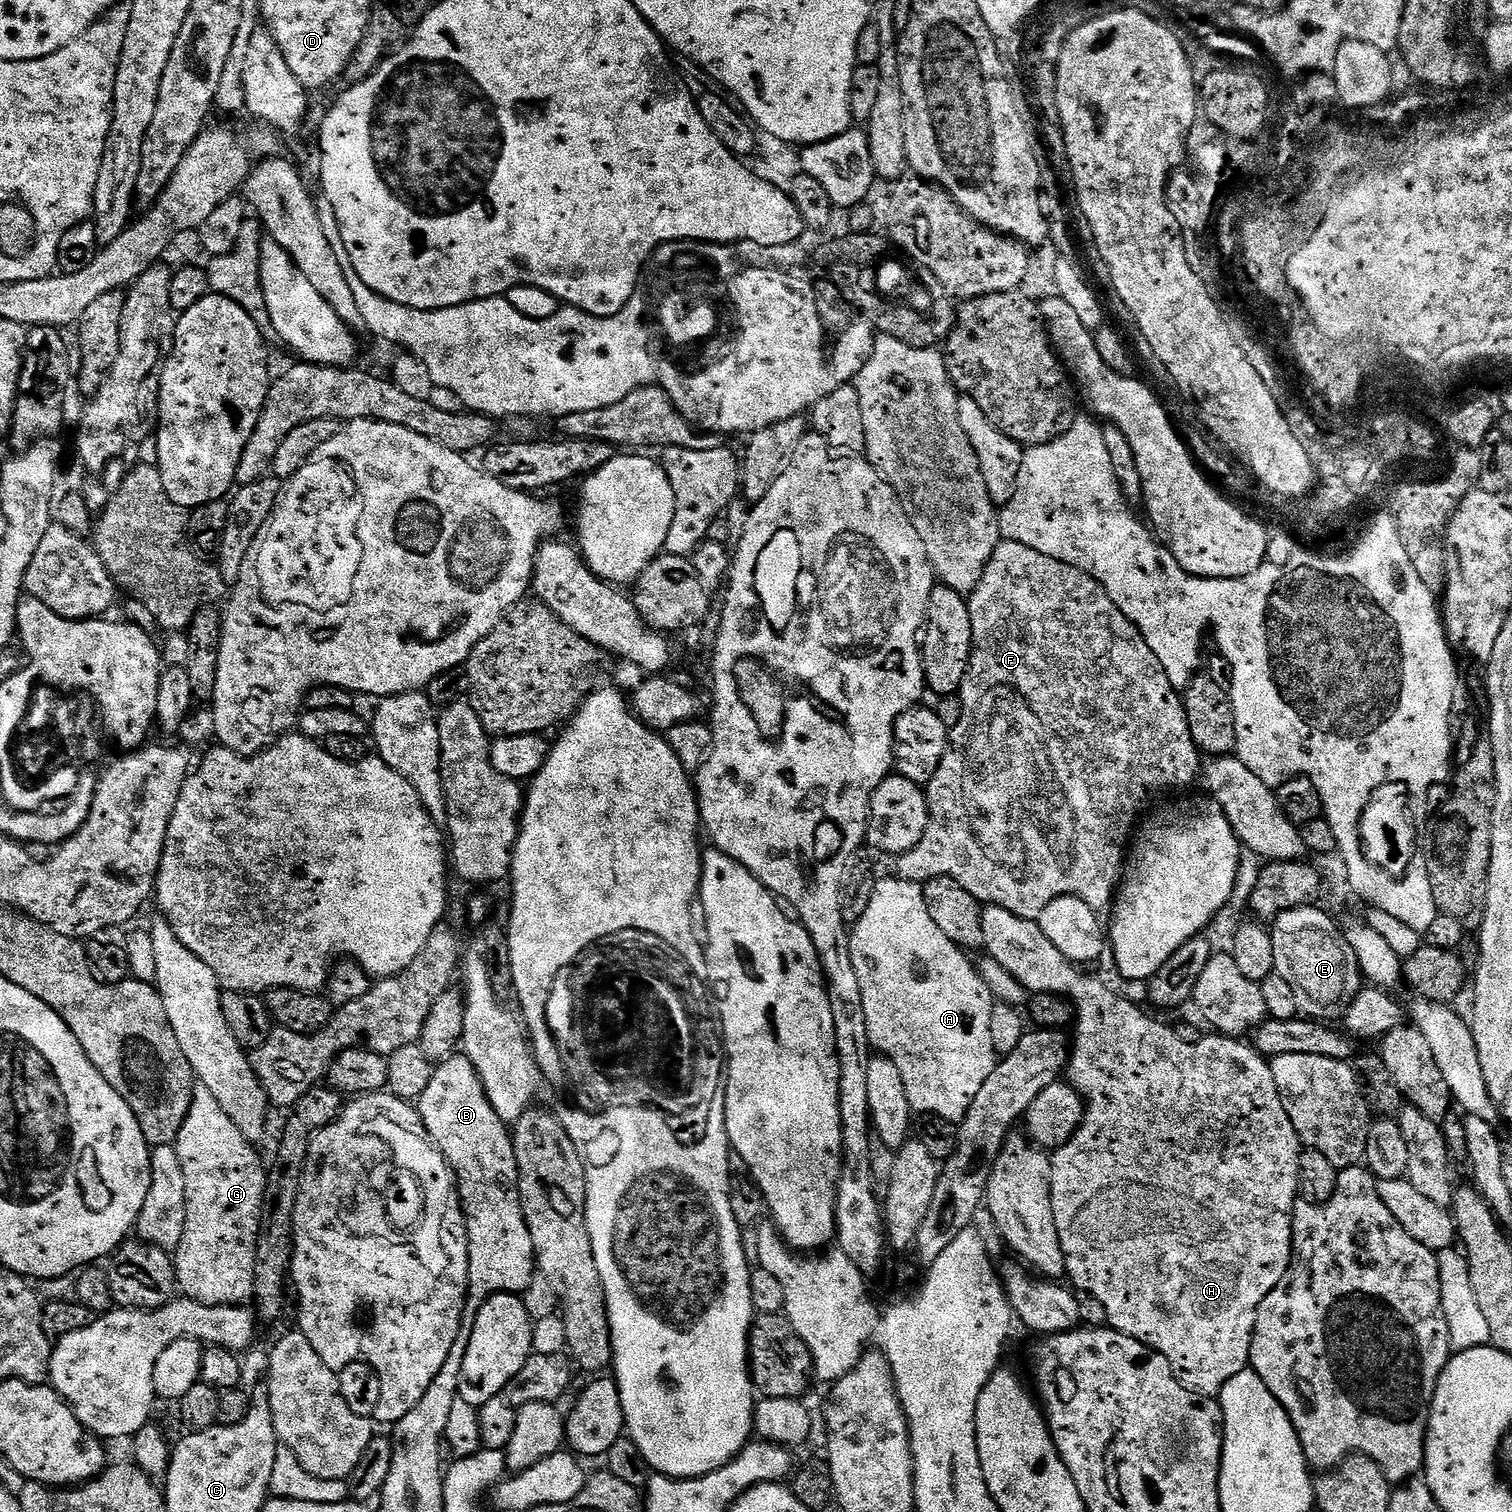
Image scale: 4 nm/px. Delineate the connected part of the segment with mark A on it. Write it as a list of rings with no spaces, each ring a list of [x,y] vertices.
[[[877,879],[874,898],[870,898],[866,914],[862,914],[862,918],[850,932],[850,958],[854,958],[854,974],[858,974],[858,986],[862,986],[862,1006],[866,1010],[866,1030],[870,1034],[872,1048],[879,1055],[888,1056],[890,1062],[898,1066],[902,1082],[906,1082],[906,1098],[910,1098],[913,1113],[941,1116],[953,1122],[963,1120],[966,1110],[970,1110],[970,1102],[974,1102],[974,1094],[982,1090],[982,1085],[985,1084],[986,1078],[990,1078],[998,1059],[994,1041],[990,1038],[990,1014],[994,999],[991,990],[980,976],[977,965],[971,964],[968,956],[969,953],[959,948],[950,938],[946,938],[946,934],[942,934],[942,929],[934,923],[934,918],[930,918],[930,910],[926,910],[923,887],[914,880]]]

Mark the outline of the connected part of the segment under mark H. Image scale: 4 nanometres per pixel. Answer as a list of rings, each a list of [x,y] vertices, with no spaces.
[[[988,906],[982,914],[982,934],[987,955],[997,960],[1029,993],[1053,992],[1065,997],[1074,1009],[1076,1037],[1073,1035],[1070,1040],[1066,1080],[1078,1095],[1084,1097],[1084,1120],[1076,1133],[1050,1156],[1054,1226],[1058,1226],[1058,1238],[1062,1242],[1067,1279],[1072,1279],[1071,1283],[1081,1293],[1089,1292],[1104,1307],[1108,1315],[1107,1323],[1116,1331],[1165,1356],[1176,1372],[1178,1382],[1182,1382],[1186,1390],[1203,1396],[1219,1397],[1222,1386],[1226,1386],[1234,1374],[1249,1367],[1258,1306],[1262,1306],[1266,1294],[1270,1294],[1270,1290],[1282,1282],[1292,1265],[1292,1211],[1300,1196],[1299,1160],[1302,1145],[1294,1130],[1294,1122],[1290,1122],[1290,1114],[1286,1114],[1286,1106],[1282,1106],[1271,1063],[1251,1043],[1240,1038],[1208,1034],[1212,1036],[1202,1037],[1197,1044],[1183,1040],[1174,1029],[1147,1016],[1139,1003],[1132,1003],[1113,990],[1106,990],[1095,975],[1087,976],[1084,973],[1087,971],[1067,960],[1062,950],[1058,950],[1058,946],[1046,938],[1037,921],[1018,918],[1005,908]]]

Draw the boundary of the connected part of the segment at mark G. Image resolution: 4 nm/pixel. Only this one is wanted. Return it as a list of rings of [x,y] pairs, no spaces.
[[[197,1083],[192,1091],[190,1110],[182,1122],[174,1147],[178,1162],[182,1162],[182,1174],[186,1174],[186,1230],[174,1253],[179,1291],[187,1299],[206,1306],[247,1305],[253,1299],[254,1262],[264,1205],[266,1164],[252,1149],[255,1148],[253,1141],[247,1140],[242,1130],[230,1122],[226,1110],[218,1106],[218,1098],[214,1098],[214,1094],[210,1094],[202,1083]]]

